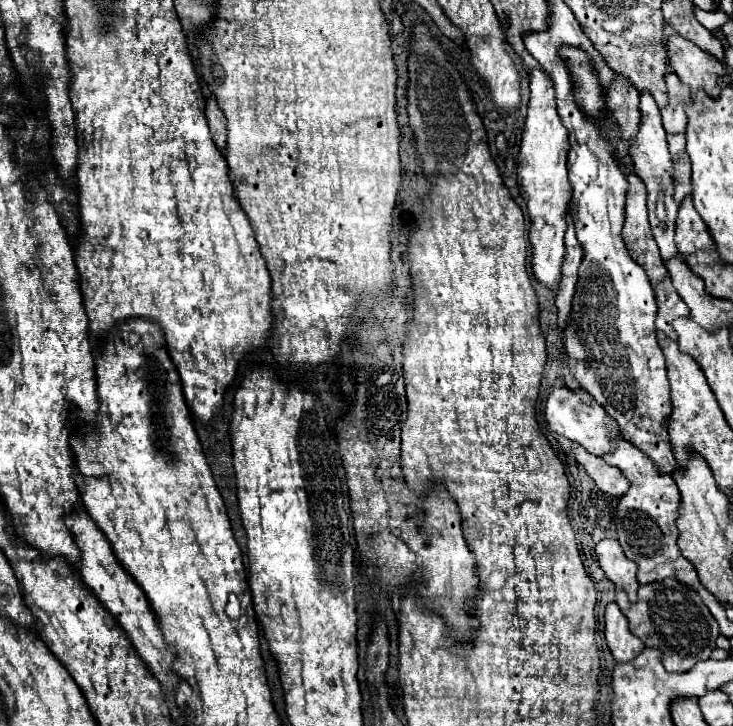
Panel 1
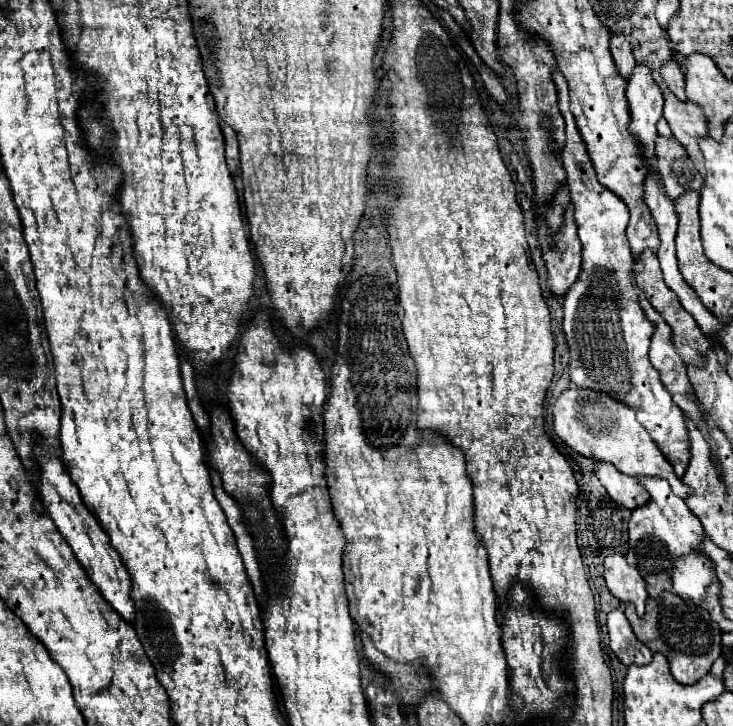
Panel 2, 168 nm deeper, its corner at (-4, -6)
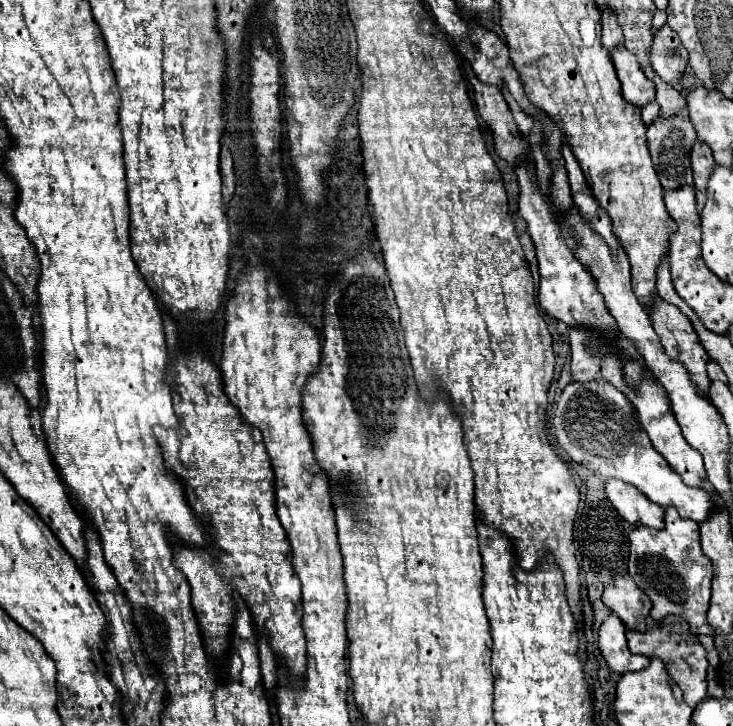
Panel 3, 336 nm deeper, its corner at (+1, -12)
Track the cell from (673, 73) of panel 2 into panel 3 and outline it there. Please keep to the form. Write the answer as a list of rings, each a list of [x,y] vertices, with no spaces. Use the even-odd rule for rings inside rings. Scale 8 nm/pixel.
[[[663,26],[653,38],[651,64],[655,72],[661,76],[661,80],[667,84],[679,82],[685,74],[687,52],[681,46],[679,36],[669,26]]]

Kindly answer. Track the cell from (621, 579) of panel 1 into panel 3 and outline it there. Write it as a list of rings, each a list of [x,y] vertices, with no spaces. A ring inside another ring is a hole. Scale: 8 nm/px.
[[[617,574],[613,584],[605,588],[603,604],[617,614],[627,628],[639,630],[641,626],[645,630],[645,616],[651,610],[651,600],[627,574]]]

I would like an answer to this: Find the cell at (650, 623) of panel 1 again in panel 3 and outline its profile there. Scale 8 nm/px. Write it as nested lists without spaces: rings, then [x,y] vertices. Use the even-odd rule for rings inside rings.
[[[667,616],[661,622],[651,622],[645,632],[629,628],[627,642],[629,642],[629,650],[633,654],[643,654],[647,658],[659,658],[665,662],[667,672],[677,682],[677,686],[683,690],[685,702],[691,708],[695,708],[695,704],[707,696],[707,682],[705,682],[705,674],[709,668],[707,650],[697,640],[697,636],[689,630],[687,620],[683,620],[681,616]]]

